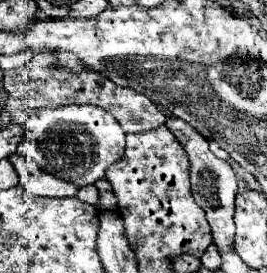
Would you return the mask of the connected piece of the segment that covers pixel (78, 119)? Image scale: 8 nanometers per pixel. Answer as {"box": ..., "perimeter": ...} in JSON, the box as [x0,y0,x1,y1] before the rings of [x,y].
{"box":[18,105,126,187],"perimeter":[[[70,105],[70,107],[60,107],[60,109],[40,109],[26,121],[24,127],[26,127],[26,133],[18,145],[18,153],[22,157],[38,163],[38,167],[42,167],[42,171],[50,171],[50,175],[56,175],[62,181],[74,183],[76,187],[94,185],[98,179],[104,177],[106,169],[124,155],[126,133],[122,131],[120,123],[108,111],[102,111],[100,107],[94,107],[94,105]]]}

